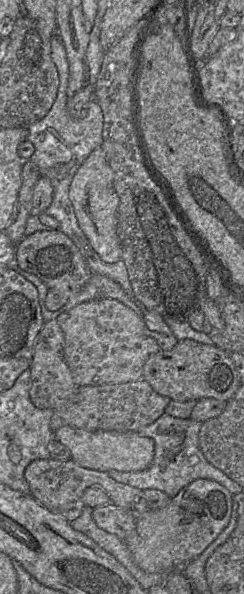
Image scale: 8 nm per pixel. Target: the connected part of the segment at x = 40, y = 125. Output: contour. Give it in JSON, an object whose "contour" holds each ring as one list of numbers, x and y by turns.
{"contour":[[57,31,51,37,51,56,59,75,56,99,47,115,27,128,27,140,35,147,30,161,37,166,40,175,48,177,53,185,53,200,45,213,56,219,59,223,58,229,75,243,92,274,110,278,128,293,131,292,131,285,125,263,122,260,115,263,106,263,100,259,81,230,69,198,70,185,77,170,87,157,102,145,103,113,96,100,91,100,85,104,79,118,73,118,69,115,66,107,69,63,65,46]]}

